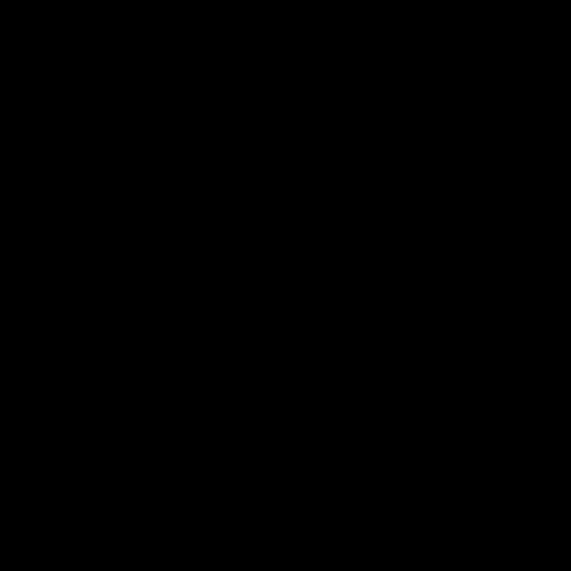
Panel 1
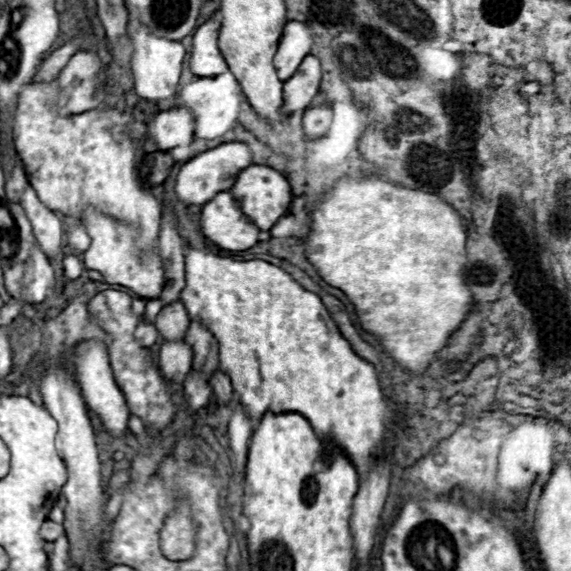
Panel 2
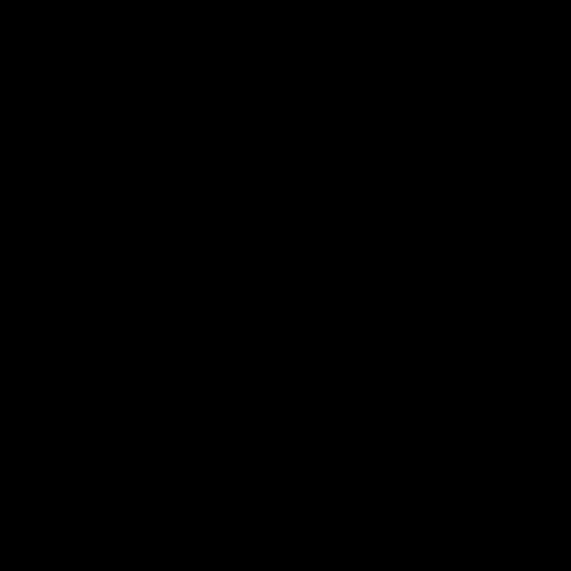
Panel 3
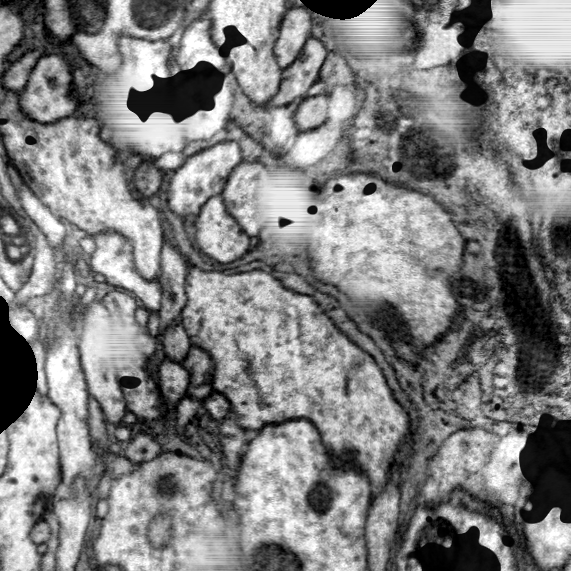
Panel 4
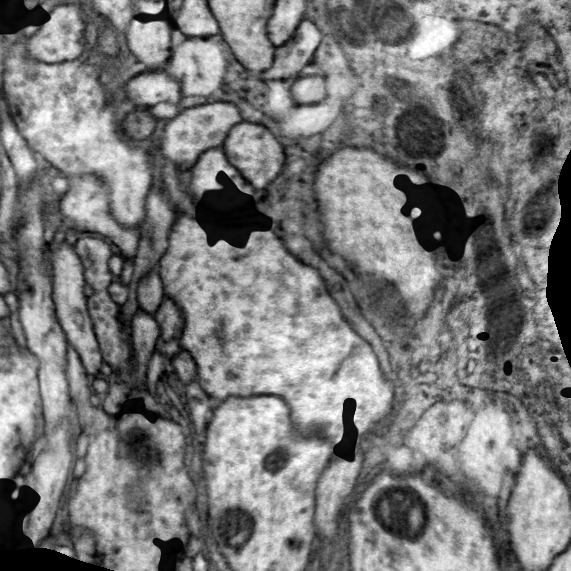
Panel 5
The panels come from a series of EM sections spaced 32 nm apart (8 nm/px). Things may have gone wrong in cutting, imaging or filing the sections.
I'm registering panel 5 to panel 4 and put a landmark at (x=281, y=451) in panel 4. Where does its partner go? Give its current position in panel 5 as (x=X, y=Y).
(x=245, y=420)

